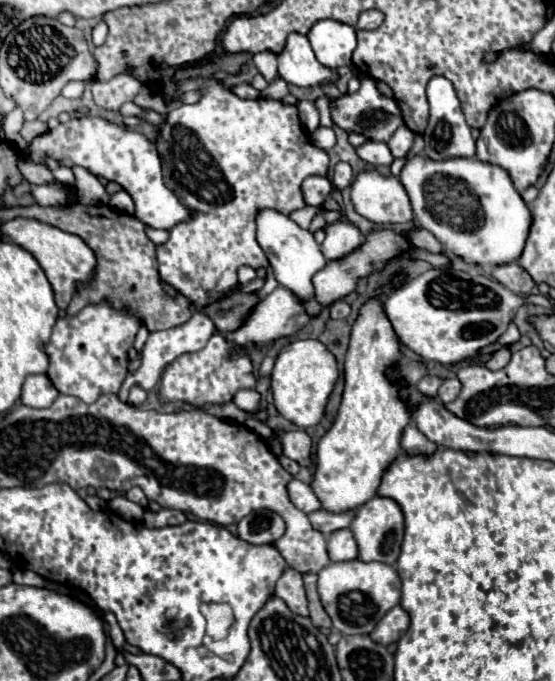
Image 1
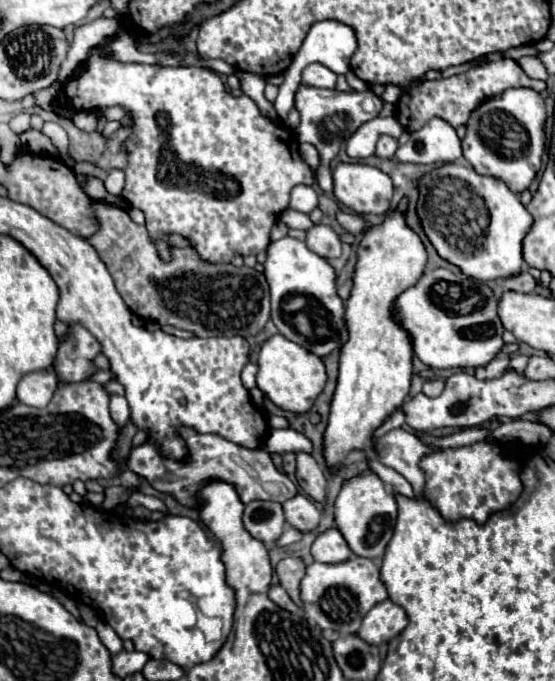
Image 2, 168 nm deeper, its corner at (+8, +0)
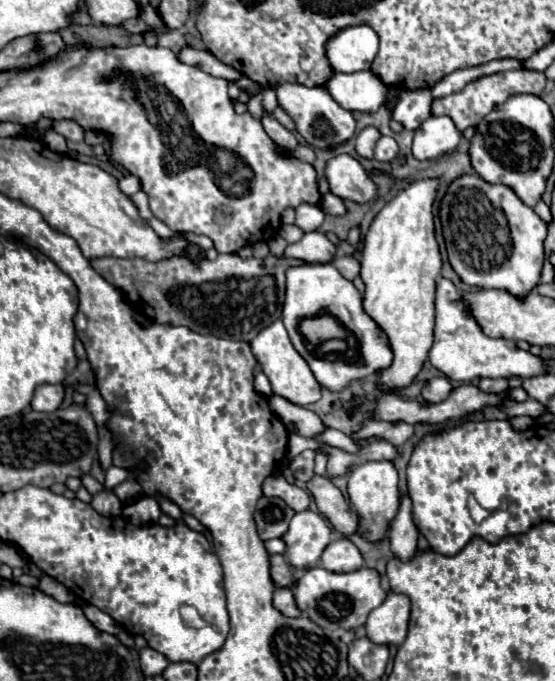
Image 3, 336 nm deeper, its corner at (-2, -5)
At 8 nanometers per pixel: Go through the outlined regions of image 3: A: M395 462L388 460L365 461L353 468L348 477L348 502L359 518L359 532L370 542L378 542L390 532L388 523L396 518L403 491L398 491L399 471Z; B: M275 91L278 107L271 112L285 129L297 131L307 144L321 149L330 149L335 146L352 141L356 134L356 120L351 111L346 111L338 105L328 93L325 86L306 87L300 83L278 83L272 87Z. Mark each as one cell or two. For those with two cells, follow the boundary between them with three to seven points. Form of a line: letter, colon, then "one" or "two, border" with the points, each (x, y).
A: one
B: two, border (279, 105), (291, 118), (295, 130)

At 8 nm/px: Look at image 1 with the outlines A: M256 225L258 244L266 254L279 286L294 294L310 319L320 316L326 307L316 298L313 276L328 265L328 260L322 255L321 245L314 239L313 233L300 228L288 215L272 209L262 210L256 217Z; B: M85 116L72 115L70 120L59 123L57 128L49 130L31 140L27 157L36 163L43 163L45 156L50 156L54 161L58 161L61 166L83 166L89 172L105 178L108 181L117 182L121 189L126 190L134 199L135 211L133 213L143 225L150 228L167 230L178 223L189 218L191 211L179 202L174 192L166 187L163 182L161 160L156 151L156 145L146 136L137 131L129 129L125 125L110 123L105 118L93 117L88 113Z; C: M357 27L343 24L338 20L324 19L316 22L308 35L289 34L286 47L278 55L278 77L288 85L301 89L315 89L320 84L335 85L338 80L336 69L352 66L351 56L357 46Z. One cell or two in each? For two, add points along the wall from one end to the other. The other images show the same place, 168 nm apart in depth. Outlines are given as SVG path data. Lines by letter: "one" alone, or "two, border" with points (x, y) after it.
A: one
B: one
C: two, border (307, 35), (306, 37), (315, 57), (327, 66), (335, 69)

